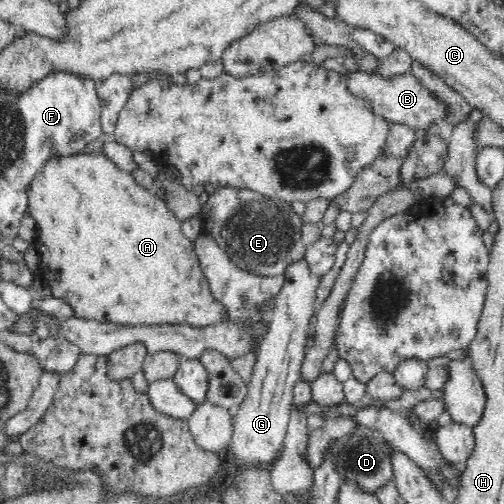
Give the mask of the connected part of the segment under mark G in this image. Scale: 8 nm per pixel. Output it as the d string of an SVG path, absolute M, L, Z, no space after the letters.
M305 258L296 260L284 272L284 284L276 294L276 301L268 317L268 330L259 342L260 352L257 355L250 382L247 384L246 399L232 413L232 440L229 449L238 465L248 467L270 467L280 457L284 445L290 416L294 403L294 385L301 378L301 366L305 359L305 344L308 337L310 318L314 316L314 299L320 277L308 268Z

